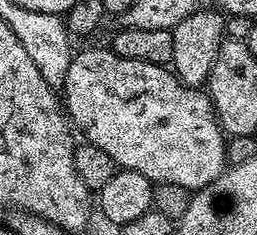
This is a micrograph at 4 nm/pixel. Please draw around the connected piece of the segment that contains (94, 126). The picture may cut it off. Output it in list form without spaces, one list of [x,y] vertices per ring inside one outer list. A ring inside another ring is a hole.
[[[107,46],[87,48],[84,52],[76,51],[72,55],[71,65],[61,85],[61,100],[65,105],[70,123],[77,129],[78,135],[79,132],[83,135],[80,137],[86,143],[105,150],[105,154],[109,154],[109,158],[113,158],[113,162],[120,169],[137,170],[137,174],[145,174],[145,178],[149,178],[155,184],[176,184],[188,190],[198,190],[209,186],[209,182],[213,182],[228,167],[227,140],[223,129],[219,126],[219,121],[215,118],[215,108],[211,105],[210,96],[207,95],[206,91],[182,84],[170,67],[162,64],[150,64],[149,62],[137,62],[133,58],[121,58]]]

